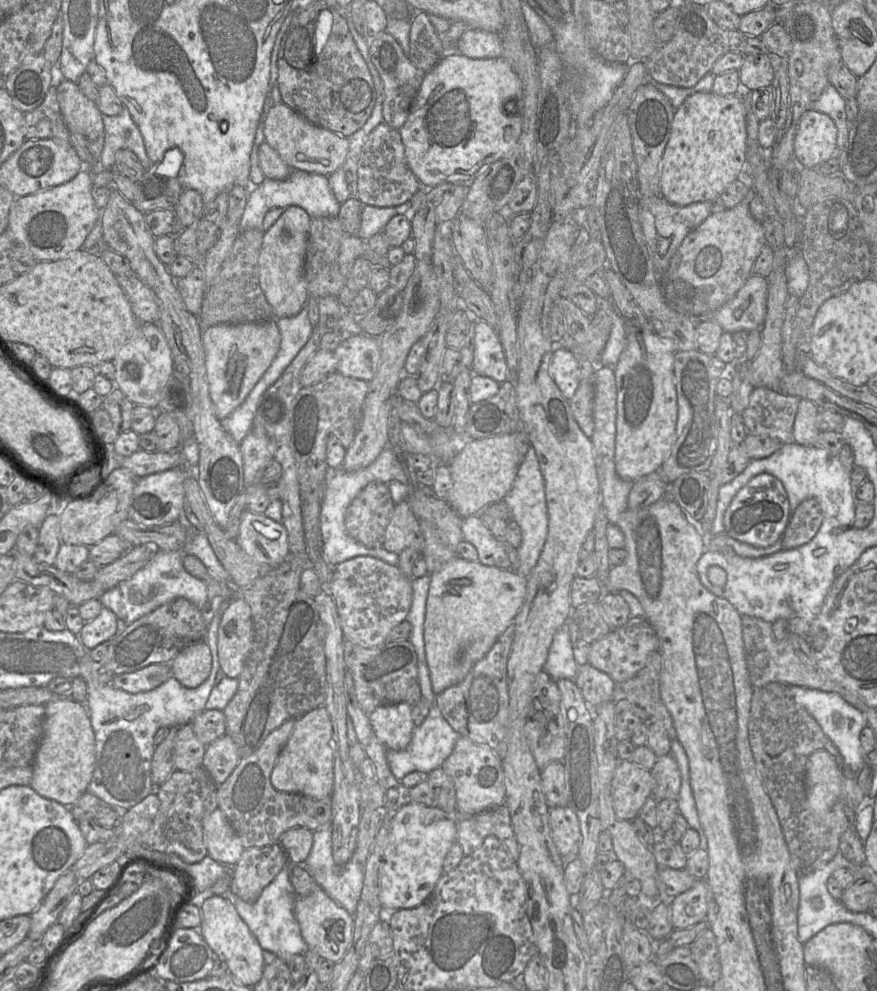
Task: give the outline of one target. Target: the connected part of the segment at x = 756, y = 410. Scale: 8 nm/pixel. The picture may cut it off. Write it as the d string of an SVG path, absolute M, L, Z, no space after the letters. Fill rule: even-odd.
M755 388L741 414L747 433L771 437L782 445L795 442L793 427L800 400L779 390Z

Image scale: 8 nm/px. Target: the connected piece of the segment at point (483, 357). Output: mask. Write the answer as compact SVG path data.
M485 321L476 322L474 343L473 373L492 378L499 384L510 379L499 336Z

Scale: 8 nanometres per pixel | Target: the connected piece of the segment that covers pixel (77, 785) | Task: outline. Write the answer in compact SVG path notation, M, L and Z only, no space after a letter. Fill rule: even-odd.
M73 699L46 704L43 735L34 757L29 786L40 796L71 807L87 791L95 765L95 735L86 705Z

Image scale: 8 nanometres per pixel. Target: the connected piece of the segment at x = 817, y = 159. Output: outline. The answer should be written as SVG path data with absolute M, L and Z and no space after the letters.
M807 110L794 140L795 159L806 168L817 168L837 153L837 127L825 113Z

